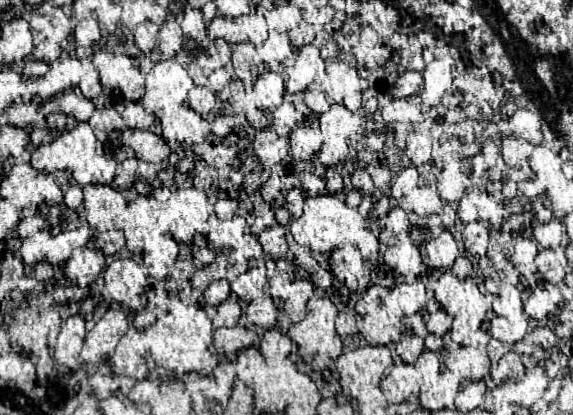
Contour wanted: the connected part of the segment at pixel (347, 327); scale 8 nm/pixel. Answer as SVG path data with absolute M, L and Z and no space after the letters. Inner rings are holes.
M341 312L335 320L335 329L336 332L343 338L349 335L360 335L360 329L362 329L362 321L364 317L358 313L354 312L355 315L352 315L352 312L346 313Z

